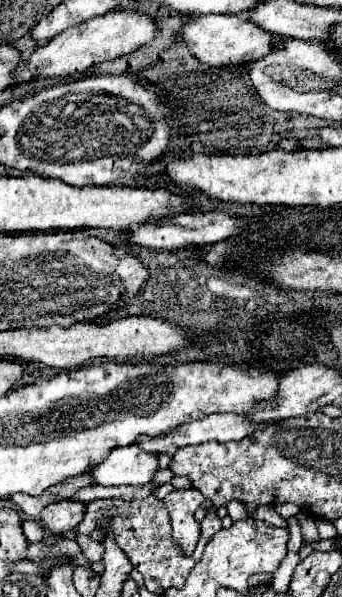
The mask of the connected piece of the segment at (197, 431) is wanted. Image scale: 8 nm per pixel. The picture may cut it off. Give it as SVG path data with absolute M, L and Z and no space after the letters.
M215 413L215 415L207 415L203 419L191 421L187 425L177 427L171 433L159 435L159 437L139 437L137 445L145 451L153 451L153 453L169 453L173 455L177 449L181 447L189 447L189 445L201 445L207 441L217 441L217 443L227 443L227 441L241 441L249 435L253 435L257 429L267 427L269 423L251 423L249 419L245 419L243 415L235 415L235 413Z

